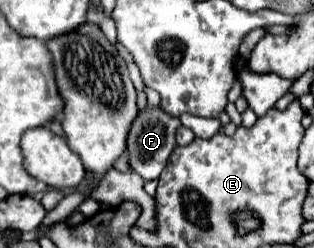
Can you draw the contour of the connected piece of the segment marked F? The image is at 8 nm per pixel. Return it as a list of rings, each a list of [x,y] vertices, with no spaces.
[[[150,105],[146,111],[140,111],[140,115],[136,117],[136,121],[130,129],[130,137],[128,137],[128,153],[130,153],[132,171],[136,171],[144,181],[152,181],[152,179],[160,177],[172,149],[176,147],[174,131],[178,125],[180,125],[178,117],[172,117],[164,109],[154,109]]]

